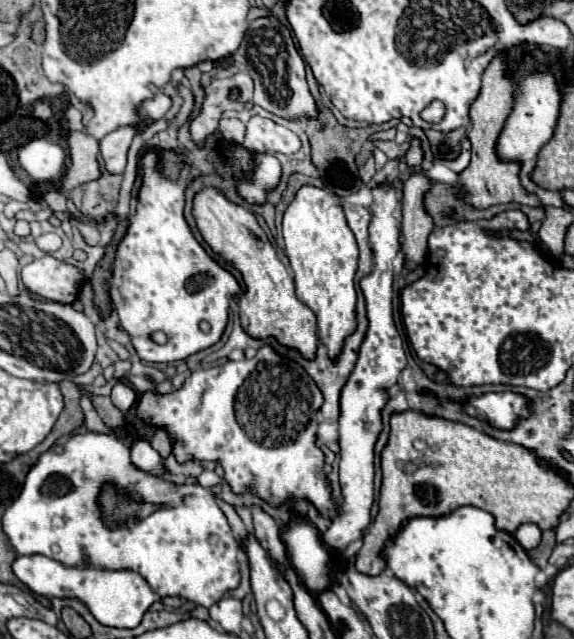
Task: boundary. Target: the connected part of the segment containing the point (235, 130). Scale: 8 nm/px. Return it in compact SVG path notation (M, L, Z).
M221 117L221 119L219 119L219 131L223 133L225 141L241 143L243 137L245 137L245 123L239 121L239 119L227 119L227 117Z

